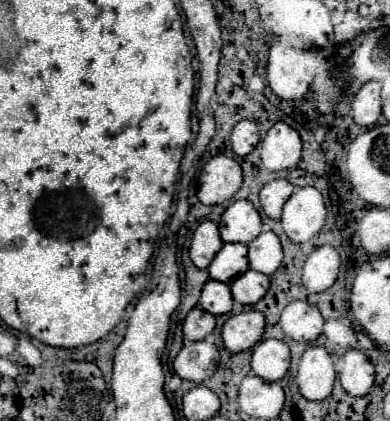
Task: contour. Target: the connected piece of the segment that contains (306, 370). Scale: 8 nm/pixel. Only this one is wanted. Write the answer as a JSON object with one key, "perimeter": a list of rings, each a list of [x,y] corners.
{"perimeter":[[[307,347],[301,355],[295,381],[299,385],[299,393],[305,399],[325,399],[331,393],[335,381],[335,367],[329,353],[323,347]]]}

